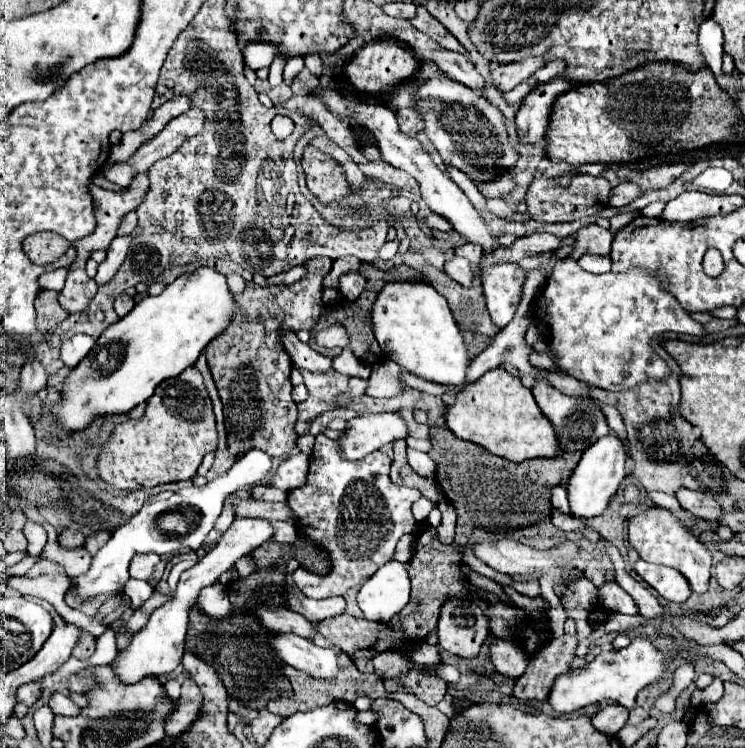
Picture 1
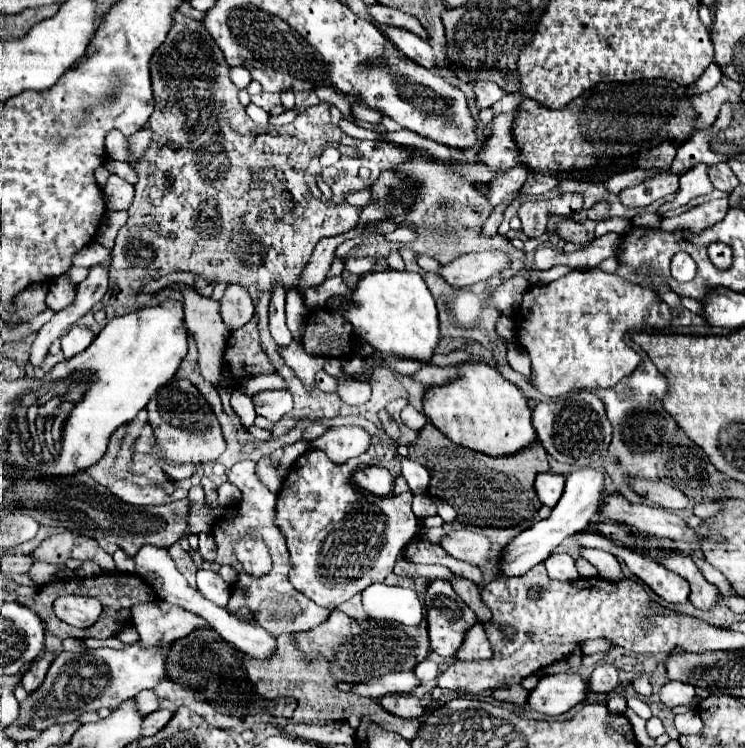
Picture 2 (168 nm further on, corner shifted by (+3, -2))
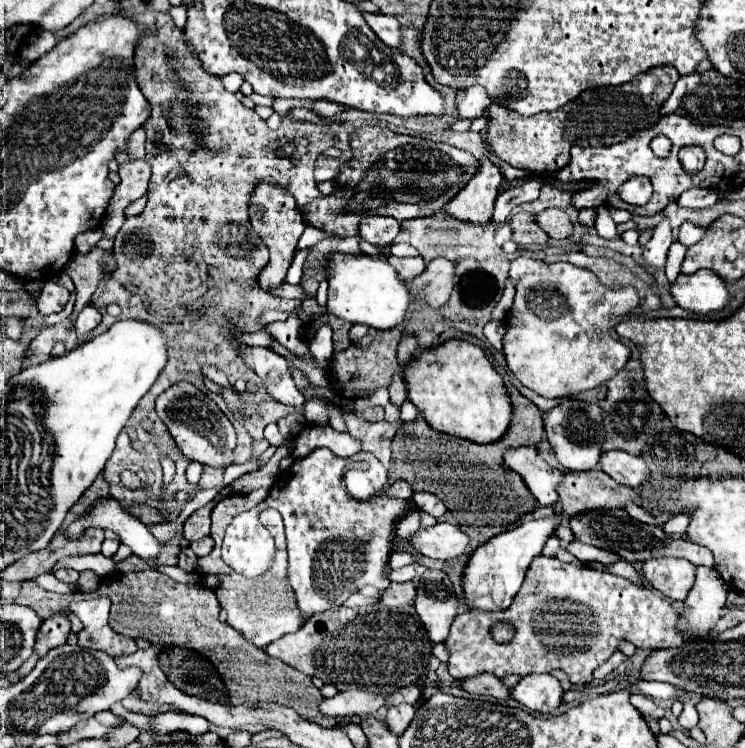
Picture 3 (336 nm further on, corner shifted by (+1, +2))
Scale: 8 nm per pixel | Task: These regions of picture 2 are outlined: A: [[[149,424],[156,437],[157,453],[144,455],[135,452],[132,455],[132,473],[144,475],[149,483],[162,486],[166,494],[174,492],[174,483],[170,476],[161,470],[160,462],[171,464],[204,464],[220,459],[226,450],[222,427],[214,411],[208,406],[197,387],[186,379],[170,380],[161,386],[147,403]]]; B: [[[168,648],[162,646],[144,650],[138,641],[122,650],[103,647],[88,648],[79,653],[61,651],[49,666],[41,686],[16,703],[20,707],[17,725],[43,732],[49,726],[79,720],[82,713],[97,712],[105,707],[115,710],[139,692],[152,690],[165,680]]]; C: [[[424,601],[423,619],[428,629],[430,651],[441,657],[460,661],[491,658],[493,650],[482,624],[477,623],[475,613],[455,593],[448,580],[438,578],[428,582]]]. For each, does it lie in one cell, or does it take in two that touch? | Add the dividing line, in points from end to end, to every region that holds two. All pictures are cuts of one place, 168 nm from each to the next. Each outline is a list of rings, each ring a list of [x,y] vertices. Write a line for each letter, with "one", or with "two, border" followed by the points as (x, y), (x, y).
A: one
B: one
C: two, border (476, 622), (464, 634), (453, 658)

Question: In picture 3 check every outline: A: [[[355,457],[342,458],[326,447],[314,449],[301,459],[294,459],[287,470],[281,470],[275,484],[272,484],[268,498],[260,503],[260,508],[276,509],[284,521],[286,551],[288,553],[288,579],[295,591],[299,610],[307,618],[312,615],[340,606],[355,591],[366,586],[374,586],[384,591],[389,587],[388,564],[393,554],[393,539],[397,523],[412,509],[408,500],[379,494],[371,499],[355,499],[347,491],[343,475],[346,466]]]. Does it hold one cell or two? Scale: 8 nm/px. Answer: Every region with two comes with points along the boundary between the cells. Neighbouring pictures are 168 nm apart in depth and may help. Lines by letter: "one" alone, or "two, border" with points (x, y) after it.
A: one

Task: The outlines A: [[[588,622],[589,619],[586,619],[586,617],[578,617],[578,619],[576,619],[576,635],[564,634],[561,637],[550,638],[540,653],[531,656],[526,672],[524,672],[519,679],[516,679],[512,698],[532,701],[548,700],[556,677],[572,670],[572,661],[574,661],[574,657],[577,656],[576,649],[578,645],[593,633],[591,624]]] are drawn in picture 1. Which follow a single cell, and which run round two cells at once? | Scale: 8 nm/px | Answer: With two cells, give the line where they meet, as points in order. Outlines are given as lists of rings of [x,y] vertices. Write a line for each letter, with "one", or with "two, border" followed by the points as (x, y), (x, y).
A: one

